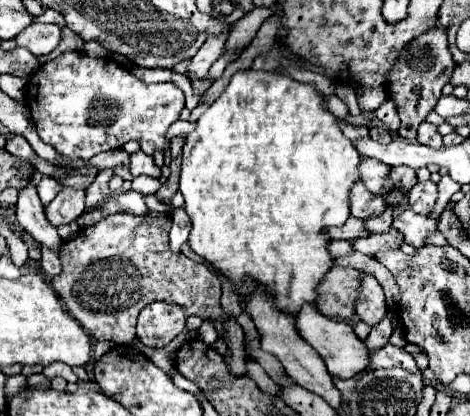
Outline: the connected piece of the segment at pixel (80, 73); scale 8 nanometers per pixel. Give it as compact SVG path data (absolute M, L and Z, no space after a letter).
M65 52L59 58L47 62L31 78L27 104L31 106L35 130L41 140L51 144L55 152L65 158L65 162L73 162L77 158L89 160L99 152L121 148L129 140L137 140L145 154L163 150L165 132L175 120L179 120L179 114L185 108L185 96L171 82L145 84L111 58L91 58L85 52Z

